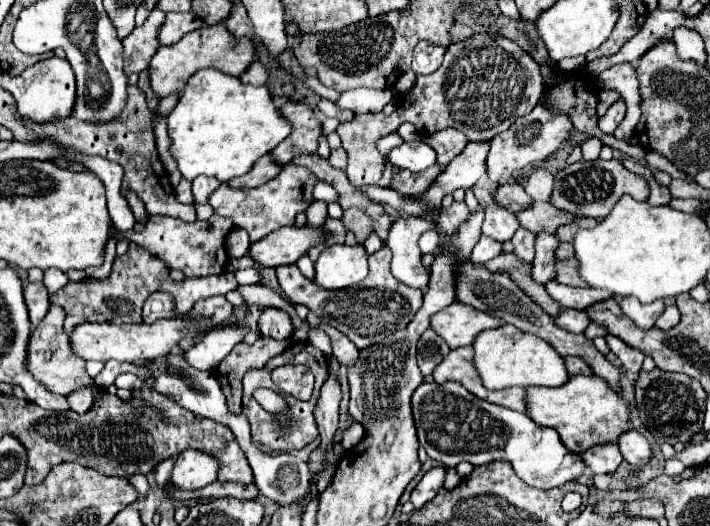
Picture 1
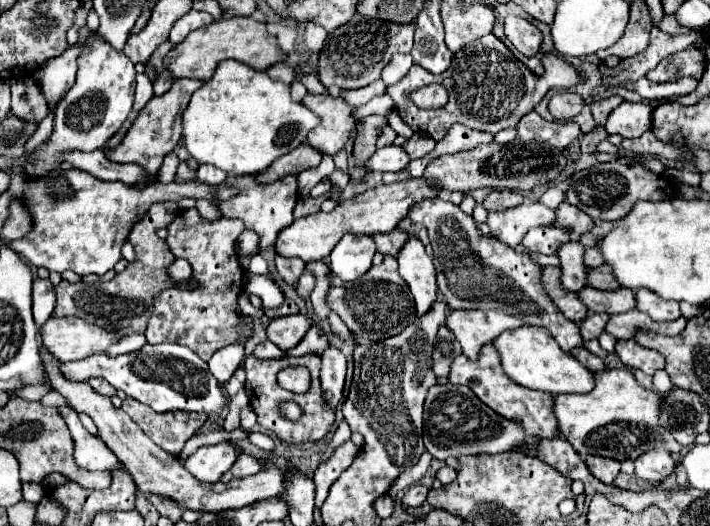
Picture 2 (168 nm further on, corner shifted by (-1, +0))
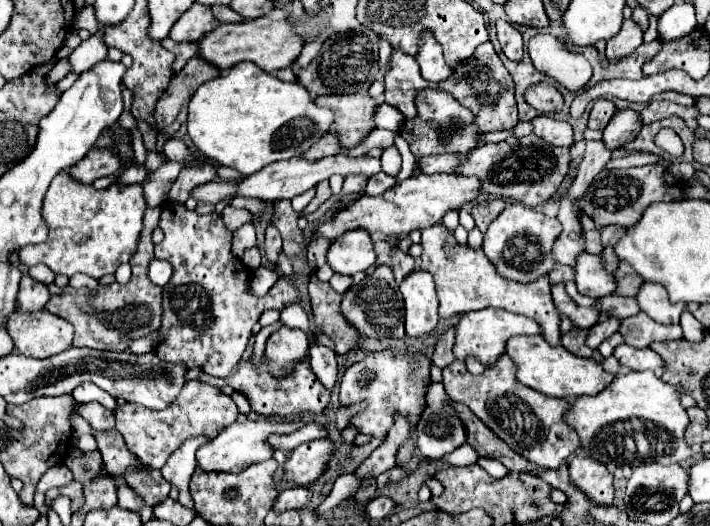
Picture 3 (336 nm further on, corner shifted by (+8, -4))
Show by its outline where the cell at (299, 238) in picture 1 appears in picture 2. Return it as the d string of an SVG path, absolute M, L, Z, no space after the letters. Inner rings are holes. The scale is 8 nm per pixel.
M407 178L407 180L395 182L395 184L381 184L363 194L357 194L351 200L343 200L329 214L317 212L317 214L311 214L305 218L297 218L289 228L279 232L275 252L281 256L287 256L287 258L299 256L305 262L325 260L345 234L351 232L351 234L373 236L379 232L391 232L393 228L397 228L397 224L403 218L407 218L409 208L413 204L427 200L427 198L437 198L437 196L439 196L439 188L435 184L429 184L429 180L425 180L425 178Z

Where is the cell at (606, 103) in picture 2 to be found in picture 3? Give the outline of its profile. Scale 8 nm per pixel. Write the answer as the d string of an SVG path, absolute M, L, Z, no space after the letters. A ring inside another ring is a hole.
M596 100L590 110L590 120L584 130L584 140L602 140L602 130L614 116L616 106L612 100Z

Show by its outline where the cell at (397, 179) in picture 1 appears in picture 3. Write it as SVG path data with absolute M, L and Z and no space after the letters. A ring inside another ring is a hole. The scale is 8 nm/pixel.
M538 136L506 138L498 144L480 144L466 154L466 160L456 168L458 176L476 176L480 180L480 192L494 198L512 198L526 206L538 206L552 198L564 180L570 164L568 148L552 146Z

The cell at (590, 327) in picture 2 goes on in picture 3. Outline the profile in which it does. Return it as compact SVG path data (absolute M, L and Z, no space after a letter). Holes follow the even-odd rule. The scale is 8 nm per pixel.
M608 318L608 320L600 320L600 322L596 322L596 324L588 330L586 346L590 346L592 350L598 348L602 340L610 338L610 336L618 330L618 326L620 326L620 320L616 320L616 318Z

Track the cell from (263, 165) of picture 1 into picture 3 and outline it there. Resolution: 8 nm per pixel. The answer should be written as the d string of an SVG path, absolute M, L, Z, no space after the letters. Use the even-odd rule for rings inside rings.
M324 134L324 140L318 140L314 146L310 146L302 158L304 160L320 160L320 158L326 158L326 156L334 156L334 154L340 154L340 144L336 144L336 136L332 134Z

